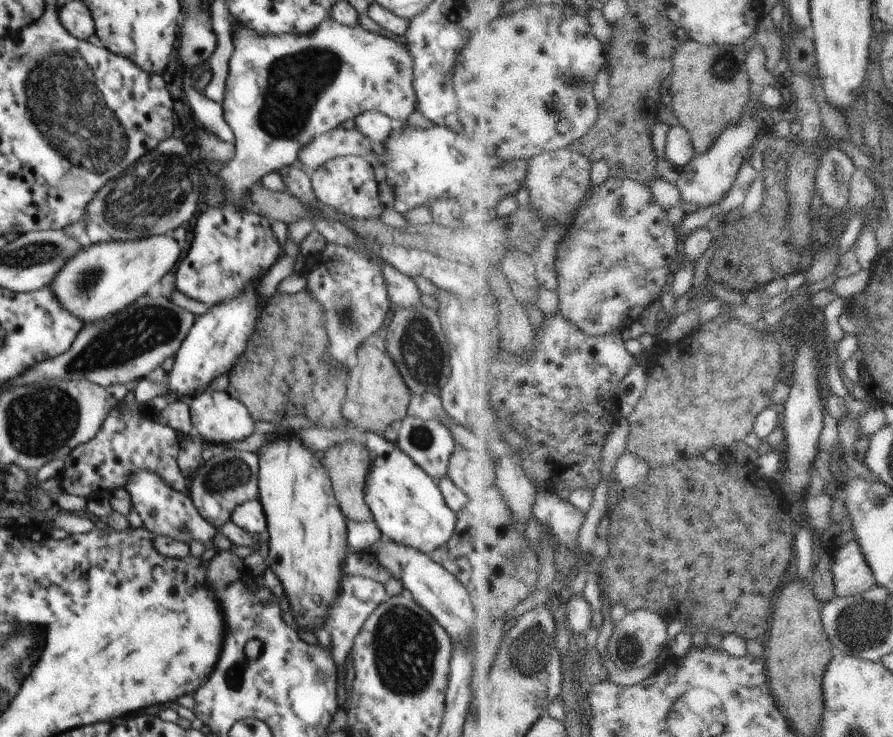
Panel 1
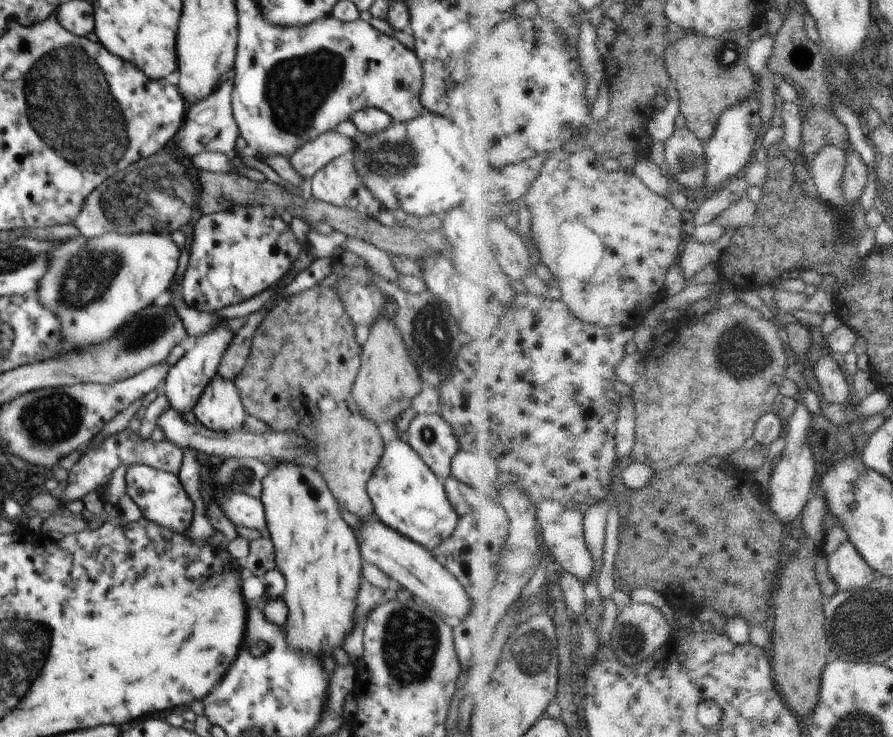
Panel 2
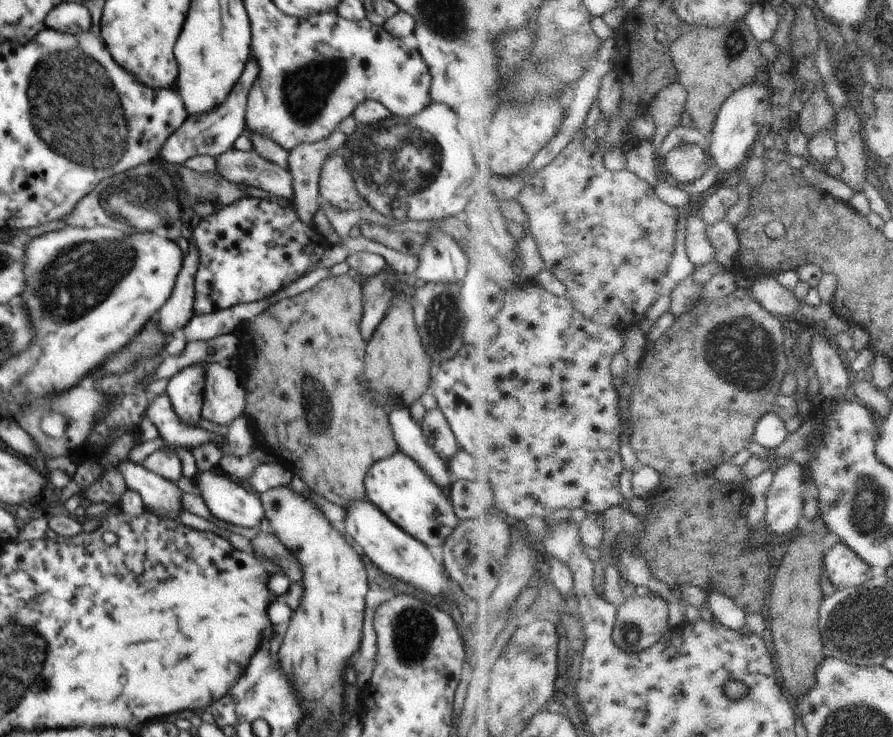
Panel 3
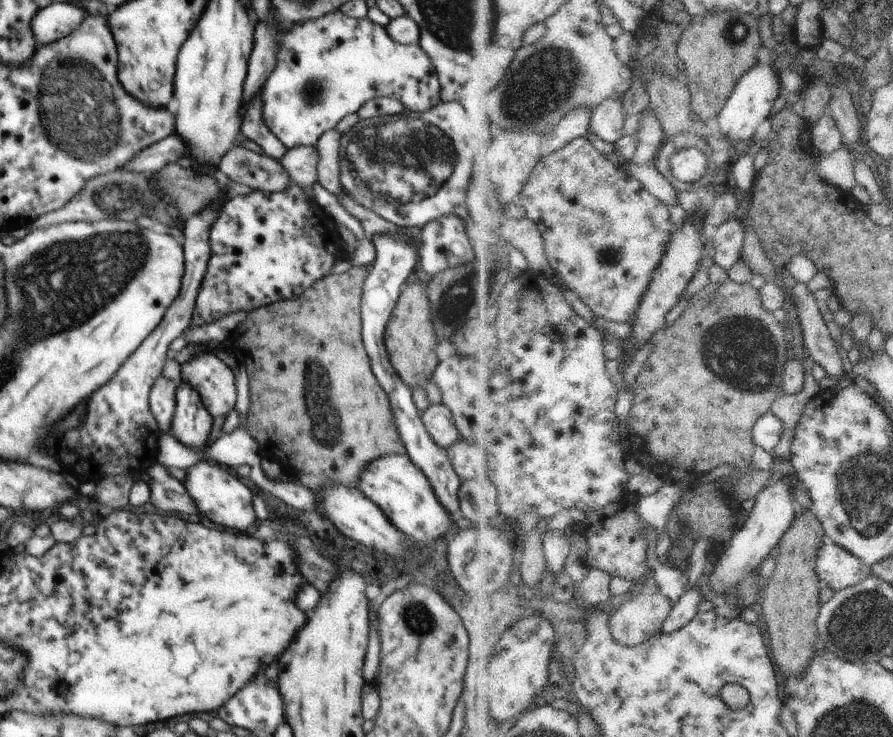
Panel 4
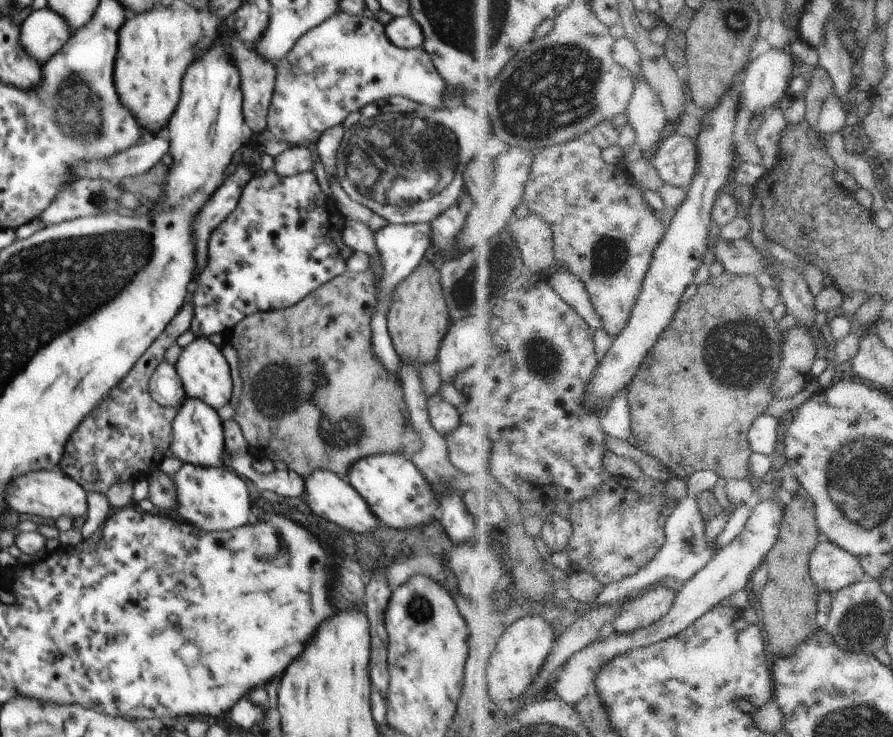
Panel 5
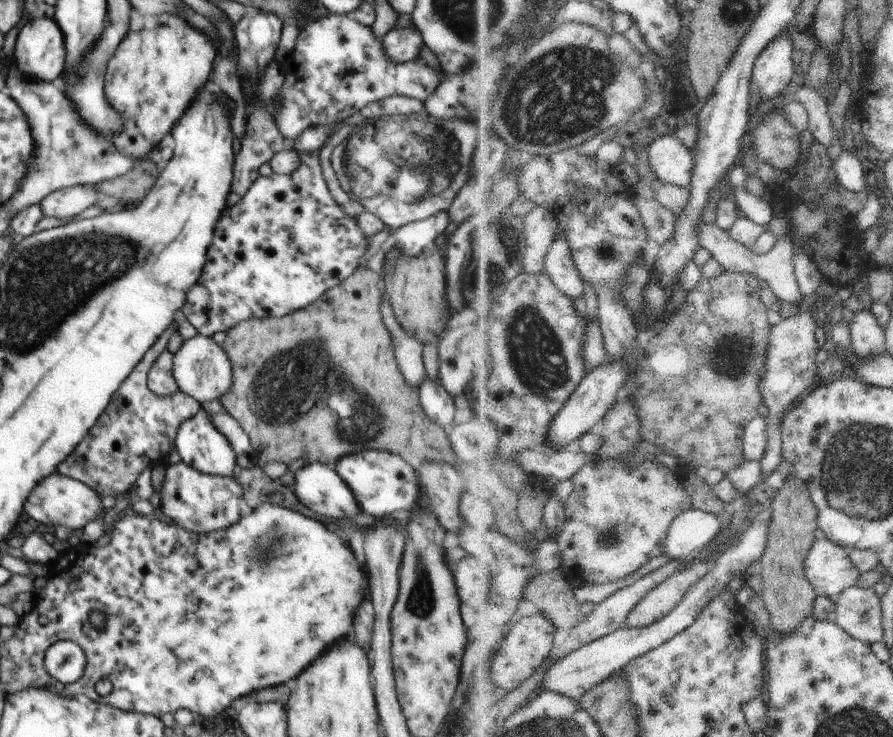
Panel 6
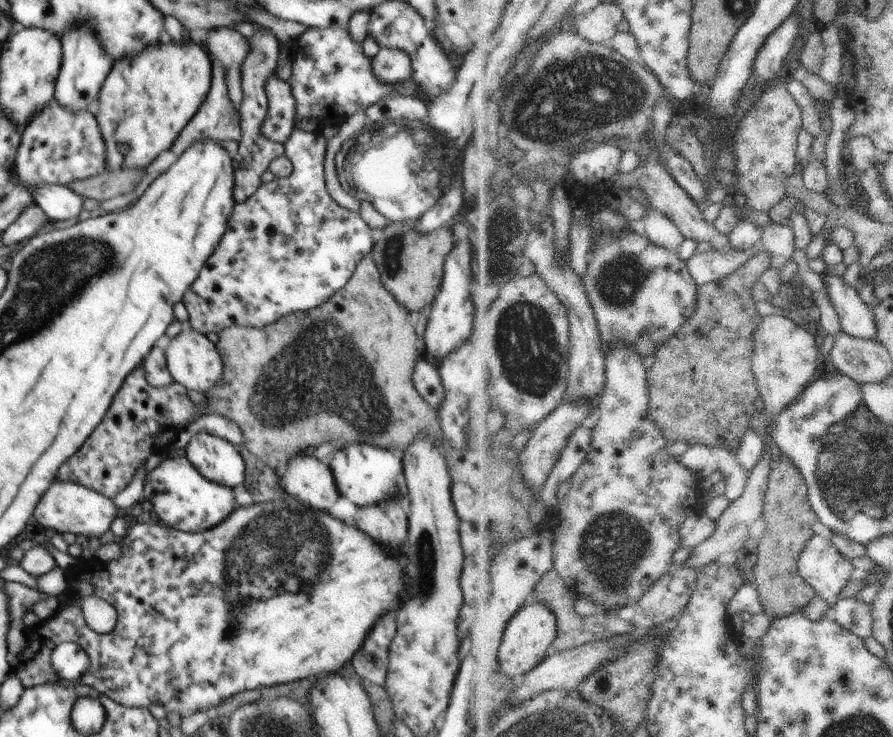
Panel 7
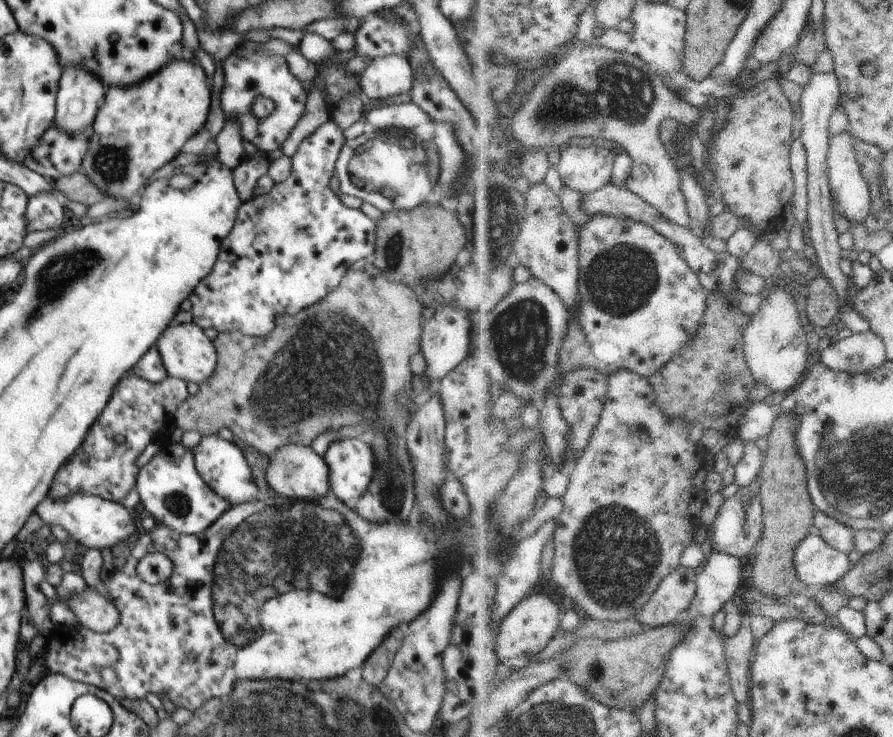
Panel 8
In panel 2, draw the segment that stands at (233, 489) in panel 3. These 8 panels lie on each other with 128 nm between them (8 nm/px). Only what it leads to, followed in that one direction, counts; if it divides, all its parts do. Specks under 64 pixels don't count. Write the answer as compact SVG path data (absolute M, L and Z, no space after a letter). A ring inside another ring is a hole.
M220 491L215 501L235 527L247 526L259 531L267 527L261 497L256 498L243 492L230 491L226 494Z

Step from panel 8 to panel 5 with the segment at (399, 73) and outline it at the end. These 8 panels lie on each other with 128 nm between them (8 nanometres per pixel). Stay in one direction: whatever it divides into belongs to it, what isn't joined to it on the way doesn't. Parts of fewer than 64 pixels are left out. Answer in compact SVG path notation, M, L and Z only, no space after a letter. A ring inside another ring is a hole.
M410 16L393 17L384 26L386 36L392 44L401 49L415 49L423 46L424 35L420 25Z

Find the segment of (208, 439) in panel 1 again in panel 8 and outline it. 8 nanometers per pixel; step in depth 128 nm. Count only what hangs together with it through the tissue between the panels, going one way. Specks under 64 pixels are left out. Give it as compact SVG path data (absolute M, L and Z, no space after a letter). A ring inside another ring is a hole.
M173 322L156 340L156 351L162 358L164 368L169 377L184 380L186 383L202 384L216 370L218 356L212 341L196 324L177 324Z

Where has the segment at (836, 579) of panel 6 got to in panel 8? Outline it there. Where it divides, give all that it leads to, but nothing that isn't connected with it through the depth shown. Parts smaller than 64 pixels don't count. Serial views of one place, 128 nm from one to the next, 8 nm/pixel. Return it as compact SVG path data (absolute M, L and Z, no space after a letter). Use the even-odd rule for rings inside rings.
M811 535L800 546L796 569L805 584L828 589L852 572L854 564L848 555L833 548L822 536Z

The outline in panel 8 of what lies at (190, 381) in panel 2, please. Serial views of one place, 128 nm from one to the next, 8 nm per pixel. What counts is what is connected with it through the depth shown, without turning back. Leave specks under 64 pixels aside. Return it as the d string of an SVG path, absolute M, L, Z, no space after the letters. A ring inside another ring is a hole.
M217 434L204 435L192 452L198 475L220 498L228 500L231 506L254 500L254 494L258 488L250 466L236 442L226 441Z

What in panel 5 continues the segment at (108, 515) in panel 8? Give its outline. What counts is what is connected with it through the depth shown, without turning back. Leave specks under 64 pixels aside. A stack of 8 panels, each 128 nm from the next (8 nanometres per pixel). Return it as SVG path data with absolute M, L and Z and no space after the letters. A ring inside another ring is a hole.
M50 470L50 472L30 472L24 478L16 478L6 494L8 506L16 512L24 512L24 515L35 520L41 518L52 518L52 520L60 517L82 518L91 510L86 503L86 491L73 478L65 475L61 470Z

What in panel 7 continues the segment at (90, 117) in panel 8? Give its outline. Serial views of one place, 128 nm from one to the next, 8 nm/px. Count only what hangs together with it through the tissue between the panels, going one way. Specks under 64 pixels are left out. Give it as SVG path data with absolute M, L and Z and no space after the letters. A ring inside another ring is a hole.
M86 26L72 28L62 36L61 47L63 50L63 61L60 74L56 81L55 98L60 106L66 107L70 112L88 111L88 104L99 97L102 82L106 80L108 73L112 70L112 64L108 60L108 54L98 44L92 30Z

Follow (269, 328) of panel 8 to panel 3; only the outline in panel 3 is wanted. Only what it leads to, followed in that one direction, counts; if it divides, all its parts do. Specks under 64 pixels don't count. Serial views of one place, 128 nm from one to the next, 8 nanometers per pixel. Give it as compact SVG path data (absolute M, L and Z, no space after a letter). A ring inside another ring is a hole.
M242 197L202 218L192 234L199 252L193 306L196 315L274 296L290 282L315 270L322 254L331 247L314 224L305 223L286 199Z

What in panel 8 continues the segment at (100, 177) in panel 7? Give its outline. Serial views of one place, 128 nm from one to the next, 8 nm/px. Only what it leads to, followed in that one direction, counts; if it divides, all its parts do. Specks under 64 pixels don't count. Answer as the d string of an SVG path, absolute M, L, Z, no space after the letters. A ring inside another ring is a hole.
M80 172L62 176L54 184L56 190L61 192L64 198L68 198L72 202L80 202L88 207L103 201L108 196L92 180L89 180L88 176L80 174Z

